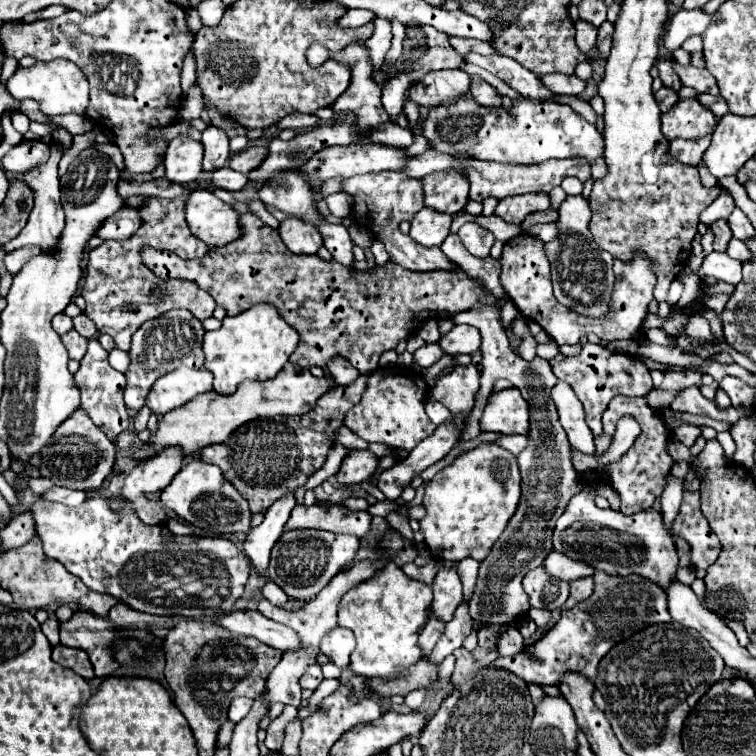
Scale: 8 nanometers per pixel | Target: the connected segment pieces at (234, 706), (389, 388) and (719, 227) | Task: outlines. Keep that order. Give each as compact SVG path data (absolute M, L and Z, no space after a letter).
M233 698L231 706L229 706L229 720L237 724L239 720L243 720L247 716L251 706L253 706L251 698Z
M379 368L369 376L361 402L345 416L345 426L365 442L381 442L395 450L411 452L421 440L435 432L435 424L425 414L427 384L423 376L395 374L397 368Z
M721 218L721 220L713 222L713 224L711 224L711 230L713 230L713 236L715 236L715 240L713 240L715 252L725 252L729 240L733 238L731 228L729 228L729 224L727 224L727 218Z

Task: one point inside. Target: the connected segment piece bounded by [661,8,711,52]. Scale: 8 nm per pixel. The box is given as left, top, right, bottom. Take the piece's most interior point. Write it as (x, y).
(685, 23)

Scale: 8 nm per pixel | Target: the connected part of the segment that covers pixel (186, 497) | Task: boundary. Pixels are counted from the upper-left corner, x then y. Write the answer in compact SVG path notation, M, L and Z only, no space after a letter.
M193 458L185 464L171 484L161 492L161 502L169 510L173 510L185 522L213 532L247 532L251 528L251 510L245 498L223 478L221 470L215 464L207 464L199 458Z

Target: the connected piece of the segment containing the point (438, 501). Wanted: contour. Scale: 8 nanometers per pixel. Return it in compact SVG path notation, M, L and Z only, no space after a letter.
M485 442L473 448L471 452L459 456L451 466L439 470L425 488L425 496L423 496L425 518L421 518L419 524L425 536L425 544L431 550L433 558L461 562L463 558L471 556L477 562L481 562L489 554L497 536L501 536L501 532L505 530L505 524L513 516L519 498L521 498L521 476L519 476L517 460L511 452L507 452L497 444Z

